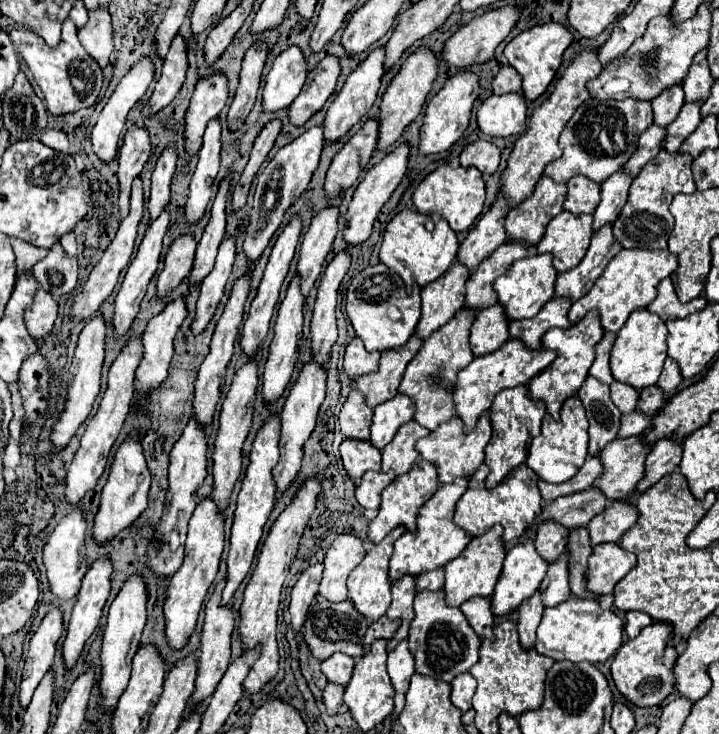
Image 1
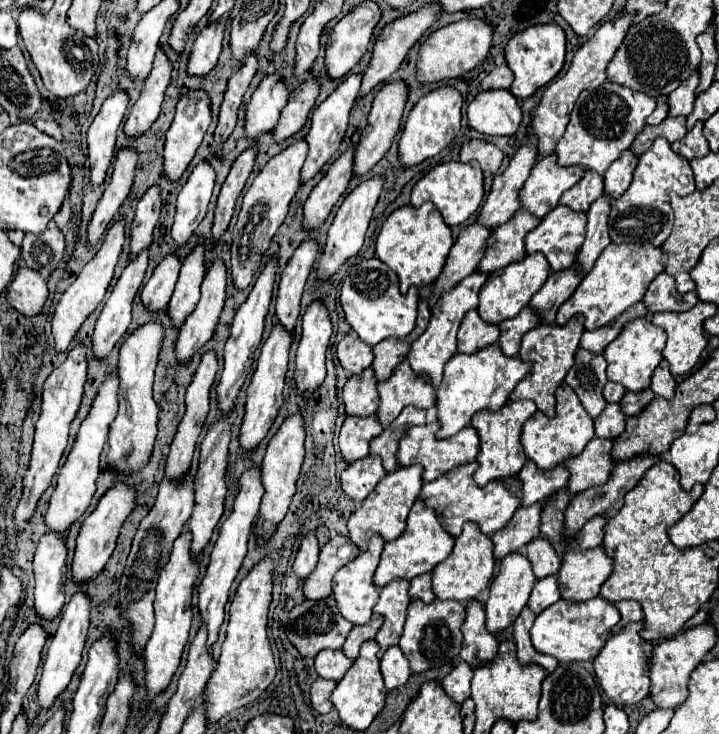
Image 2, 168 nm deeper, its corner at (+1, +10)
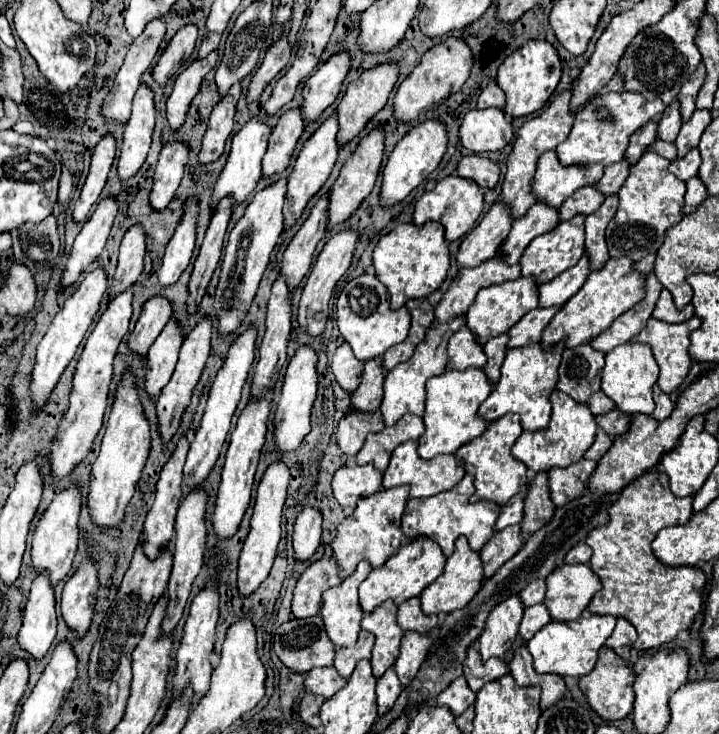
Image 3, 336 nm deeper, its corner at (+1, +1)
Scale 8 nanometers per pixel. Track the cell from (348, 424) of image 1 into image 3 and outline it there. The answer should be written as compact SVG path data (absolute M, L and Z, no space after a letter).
M382 356L372 358L364 364L360 388L352 394L352 408L362 412L374 412L380 408L384 396L384 378L382 378Z

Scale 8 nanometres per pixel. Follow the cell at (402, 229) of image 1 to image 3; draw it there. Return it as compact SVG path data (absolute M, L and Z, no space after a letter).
M426 222L424 226L400 224L390 234L382 236L374 248L376 278L388 288L392 310L402 308L410 298L430 296L446 280L448 266L448 242L438 222Z

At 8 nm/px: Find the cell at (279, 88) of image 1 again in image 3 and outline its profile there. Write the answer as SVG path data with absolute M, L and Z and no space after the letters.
M250 120L238 134L234 134L232 138L232 148L230 148L230 154L228 154L228 160L222 168L222 174L218 176L216 184L214 184L214 190L212 190L212 196L210 196L210 210L216 210L218 202L222 198L232 198L232 204L238 206L242 204L248 194L256 188L258 180L260 180L260 162L262 162L262 156L266 152L266 146L268 146L268 136L270 136L270 126L266 126L264 122L260 120Z

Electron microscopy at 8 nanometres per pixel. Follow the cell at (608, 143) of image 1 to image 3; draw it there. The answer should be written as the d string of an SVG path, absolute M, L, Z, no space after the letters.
M610 92L606 96L592 98L586 104L586 108L576 116L568 138L556 148L558 158L564 166L592 164L592 162L600 162L604 166L616 164L624 158L628 138L638 128L642 128L646 122L660 116L664 108L666 106L664 106L662 100L658 100L658 98L656 100L646 100L646 98L642 98L642 94L636 94L636 92L620 92L620 94Z

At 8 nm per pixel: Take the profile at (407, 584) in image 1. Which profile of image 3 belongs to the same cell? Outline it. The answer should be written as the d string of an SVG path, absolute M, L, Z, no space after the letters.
M384 602L374 612L366 614L362 620L362 628L376 636L376 644L370 658L374 678L380 678L388 668L392 668L392 664L398 658L404 634L402 630L398 630L398 624L394 622L396 610L398 608L392 602Z

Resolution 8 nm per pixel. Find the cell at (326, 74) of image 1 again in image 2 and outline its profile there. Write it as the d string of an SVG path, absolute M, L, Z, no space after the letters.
M310 77L308 81L300 83L290 93L288 105L282 109L280 121L278 121L276 129L274 129L276 141L282 141L282 139L290 137L290 135L298 133L304 127L304 123L308 119L308 113L316 103L318 93L320 93L320 81L316 77Z

